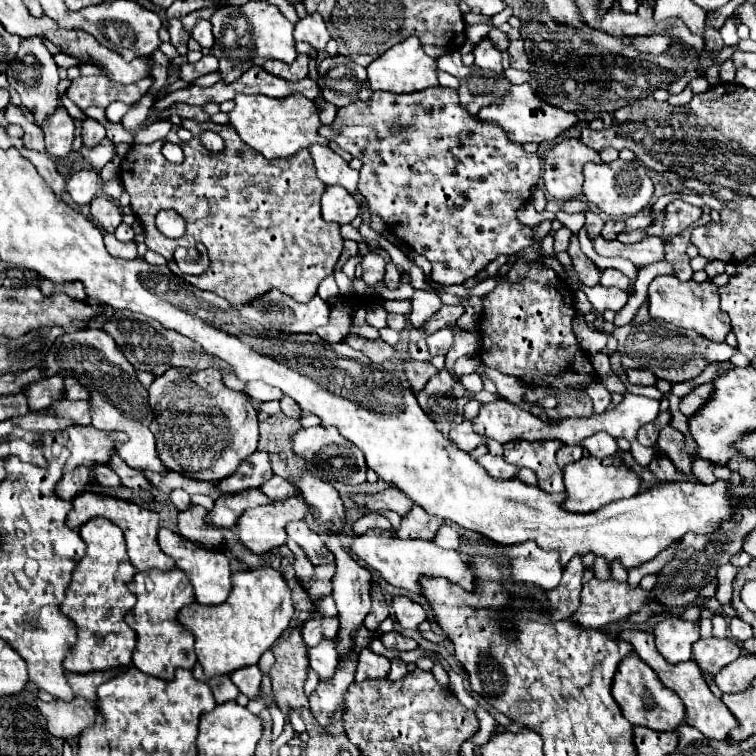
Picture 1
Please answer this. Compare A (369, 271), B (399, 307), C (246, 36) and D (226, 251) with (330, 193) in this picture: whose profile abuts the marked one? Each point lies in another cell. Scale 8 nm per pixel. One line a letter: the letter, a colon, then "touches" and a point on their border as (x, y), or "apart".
A: apart
B: apart
C: apart
D: touches (321, 210)

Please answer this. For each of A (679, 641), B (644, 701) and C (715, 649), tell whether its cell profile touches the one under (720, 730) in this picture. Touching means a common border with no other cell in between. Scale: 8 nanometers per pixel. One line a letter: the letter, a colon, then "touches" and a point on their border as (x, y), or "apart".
A: touches (663, 656)
B: touches (662, 683)
C: touches (697, 665)

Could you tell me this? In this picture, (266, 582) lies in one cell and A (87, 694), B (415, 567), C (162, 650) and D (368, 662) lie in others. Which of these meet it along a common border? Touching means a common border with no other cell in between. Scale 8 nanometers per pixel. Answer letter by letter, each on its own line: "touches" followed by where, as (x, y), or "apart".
A: apart
B: apart
C: touches (188, 629)
D: apart

